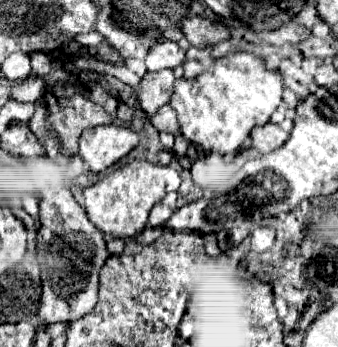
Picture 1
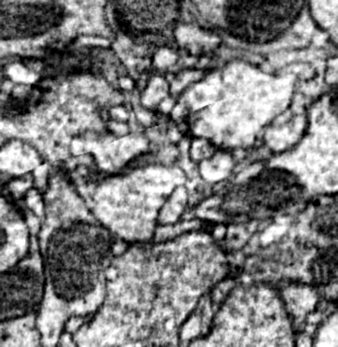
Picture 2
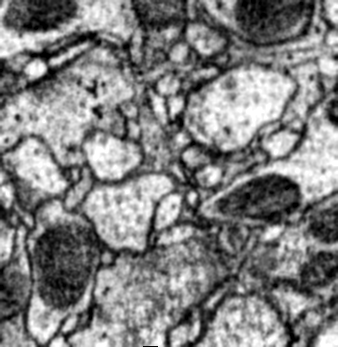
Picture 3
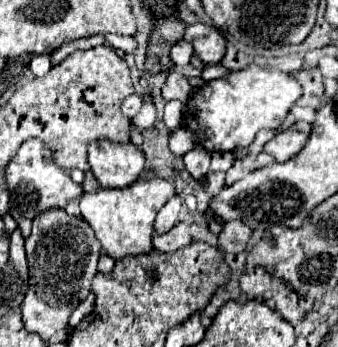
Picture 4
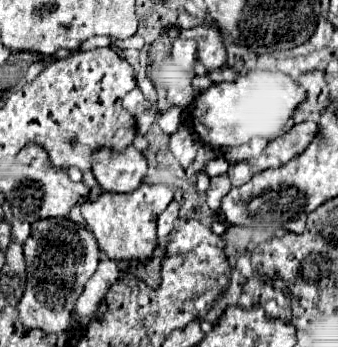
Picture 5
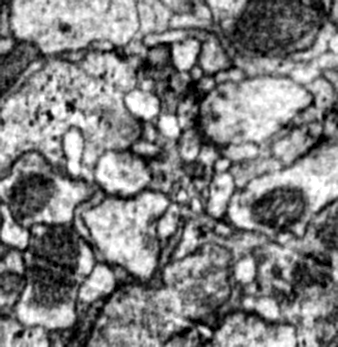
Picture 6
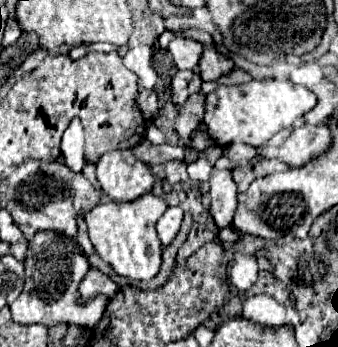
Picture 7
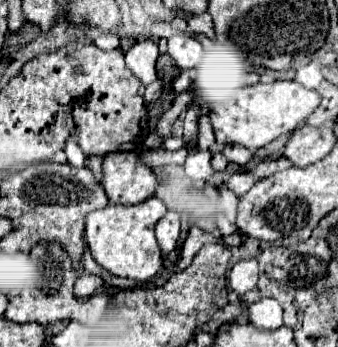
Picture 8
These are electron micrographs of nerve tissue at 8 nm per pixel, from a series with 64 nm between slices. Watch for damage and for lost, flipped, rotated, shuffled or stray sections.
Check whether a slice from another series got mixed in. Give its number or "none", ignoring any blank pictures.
none

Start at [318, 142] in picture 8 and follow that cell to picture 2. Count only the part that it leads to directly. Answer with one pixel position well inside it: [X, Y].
[278, 138]

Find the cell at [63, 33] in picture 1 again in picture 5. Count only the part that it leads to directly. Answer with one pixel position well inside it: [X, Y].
[59, 10]

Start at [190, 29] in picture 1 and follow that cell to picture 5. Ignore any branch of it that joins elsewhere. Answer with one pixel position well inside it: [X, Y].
[210, 48]

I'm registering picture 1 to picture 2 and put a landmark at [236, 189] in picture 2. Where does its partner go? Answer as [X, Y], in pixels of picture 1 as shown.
[228, 193]

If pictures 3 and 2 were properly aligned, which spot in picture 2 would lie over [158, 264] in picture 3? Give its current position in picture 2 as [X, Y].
[166, 260]

